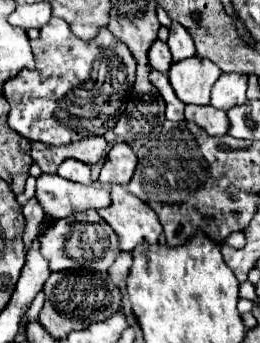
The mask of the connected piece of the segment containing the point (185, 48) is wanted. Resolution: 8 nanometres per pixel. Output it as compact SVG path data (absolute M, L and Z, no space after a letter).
M172 22L172 26L170 26L168 46L170 46L170 52L174 56L174 62L192 58L196 54L196 48L194 48L194 42L192 42L188 30L178 22Z

